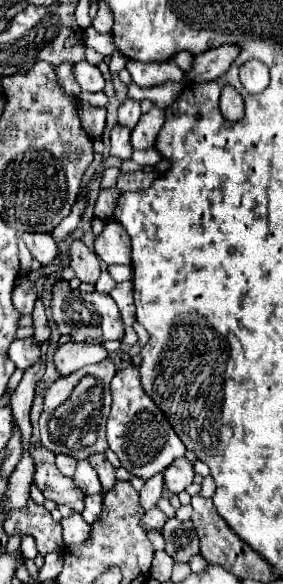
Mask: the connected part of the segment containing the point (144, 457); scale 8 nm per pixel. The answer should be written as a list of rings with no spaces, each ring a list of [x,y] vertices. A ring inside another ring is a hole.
[[[126,366],[118,370],[110,382],[110,390],[112,410],[108,416],[108,446],[132,476],[146,480],[158,472],[164,472],[176,458],[184,456],[184,444],[172,432],[170,424],[164,420],[164,414],[142,390],[136,366]]]

